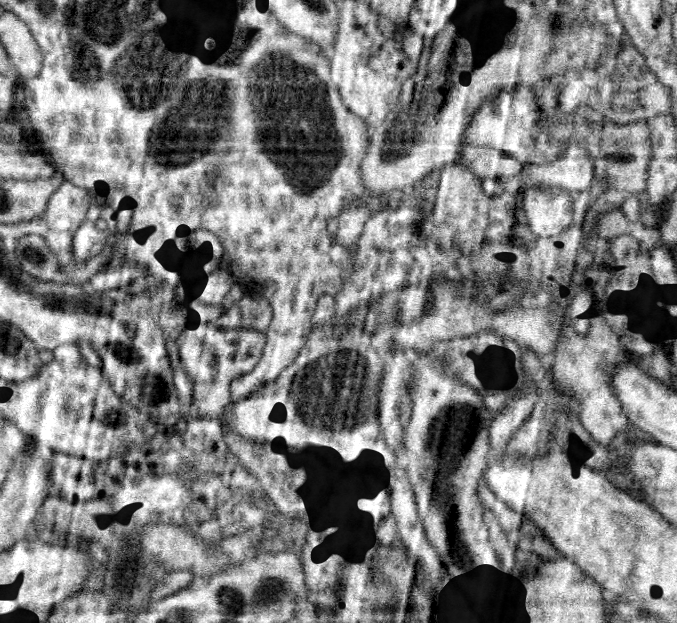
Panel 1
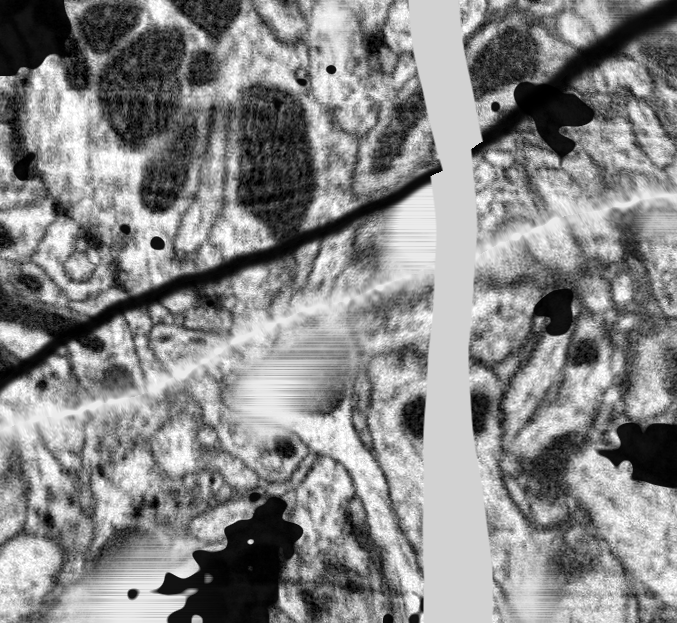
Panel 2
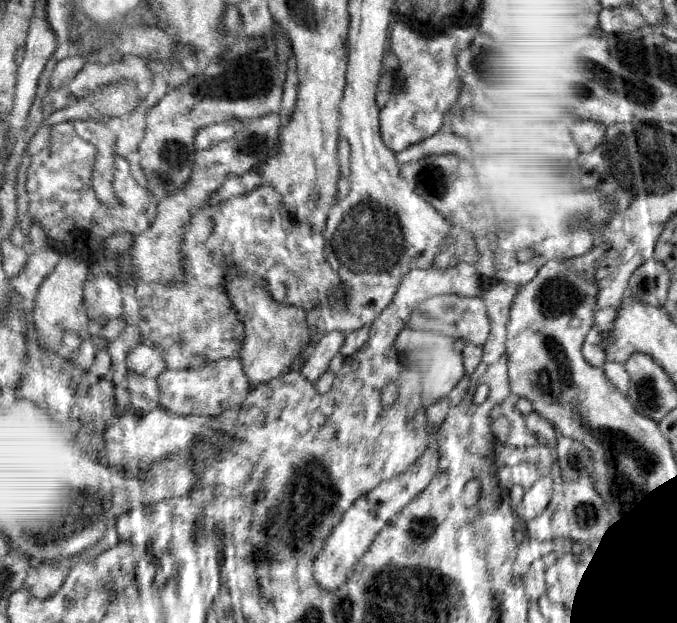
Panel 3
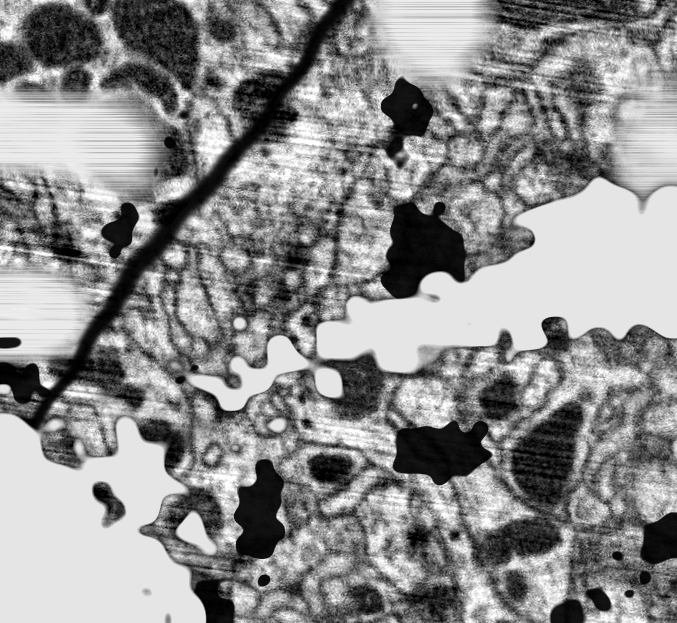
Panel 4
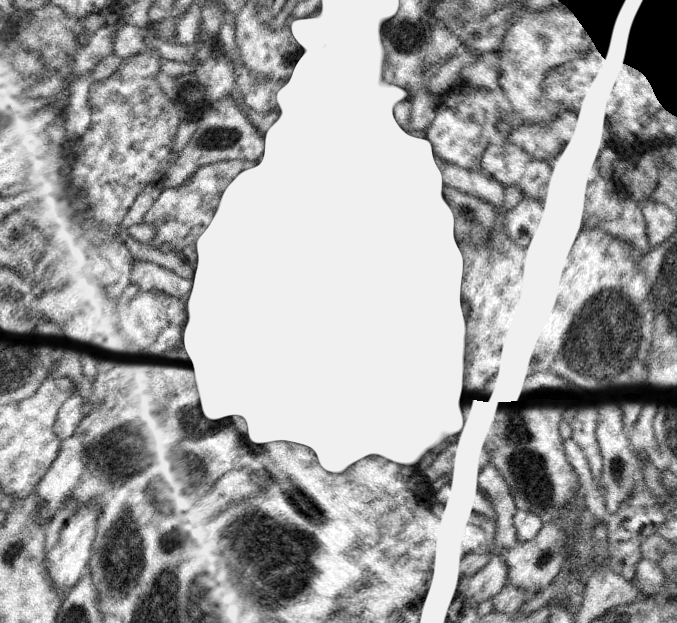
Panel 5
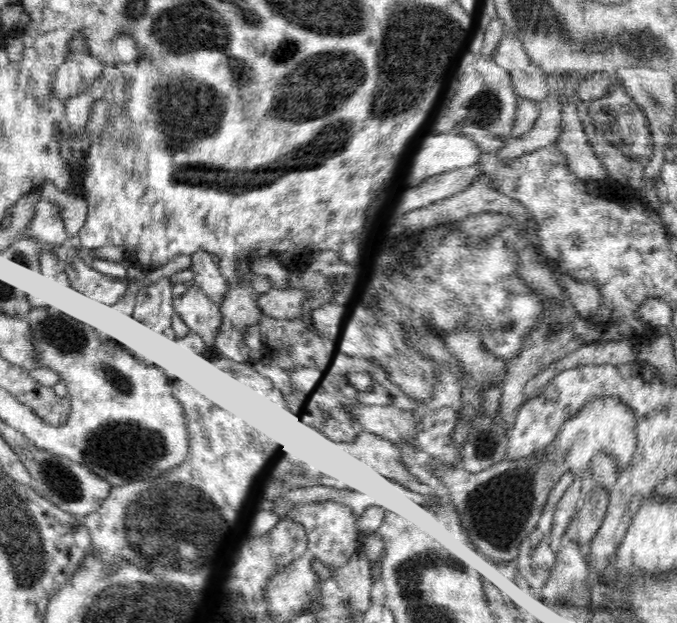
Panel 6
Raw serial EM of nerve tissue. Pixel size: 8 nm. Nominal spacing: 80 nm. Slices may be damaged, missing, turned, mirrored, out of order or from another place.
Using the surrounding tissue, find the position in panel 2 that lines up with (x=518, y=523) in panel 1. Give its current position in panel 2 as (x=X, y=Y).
(x=550, y=507)

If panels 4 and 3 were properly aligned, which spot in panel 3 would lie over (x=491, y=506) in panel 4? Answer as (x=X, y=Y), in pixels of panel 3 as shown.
(x=323, y=59)

